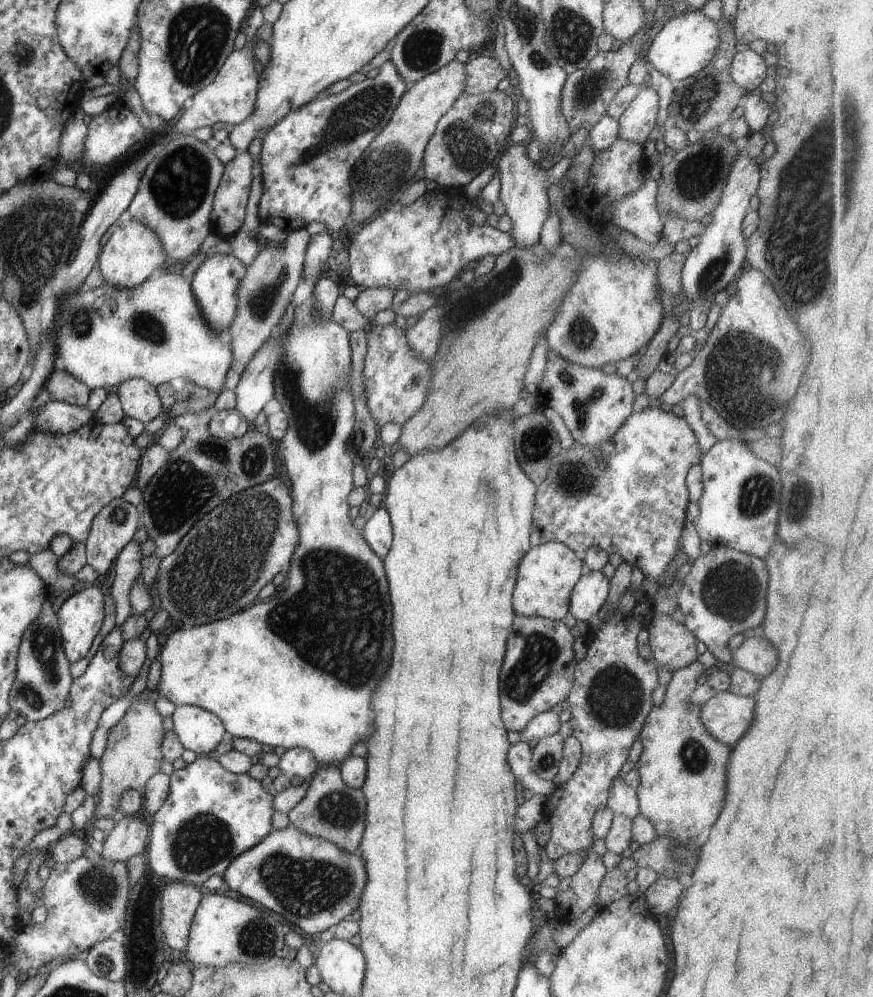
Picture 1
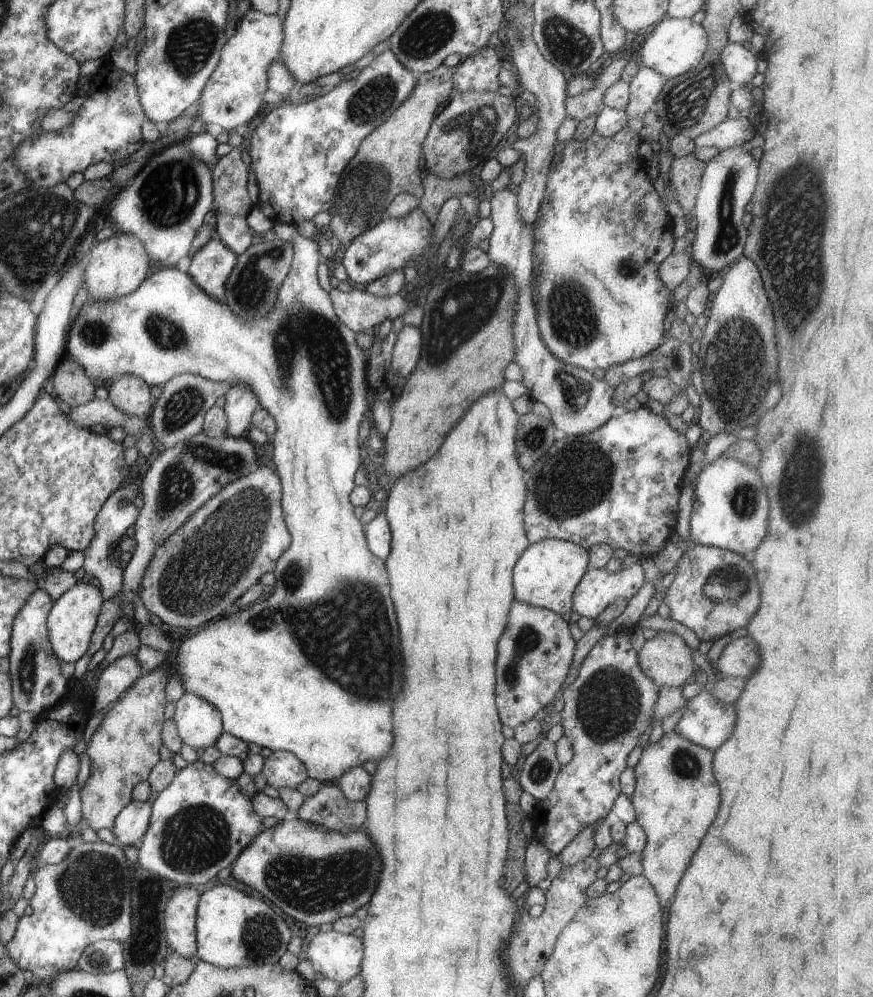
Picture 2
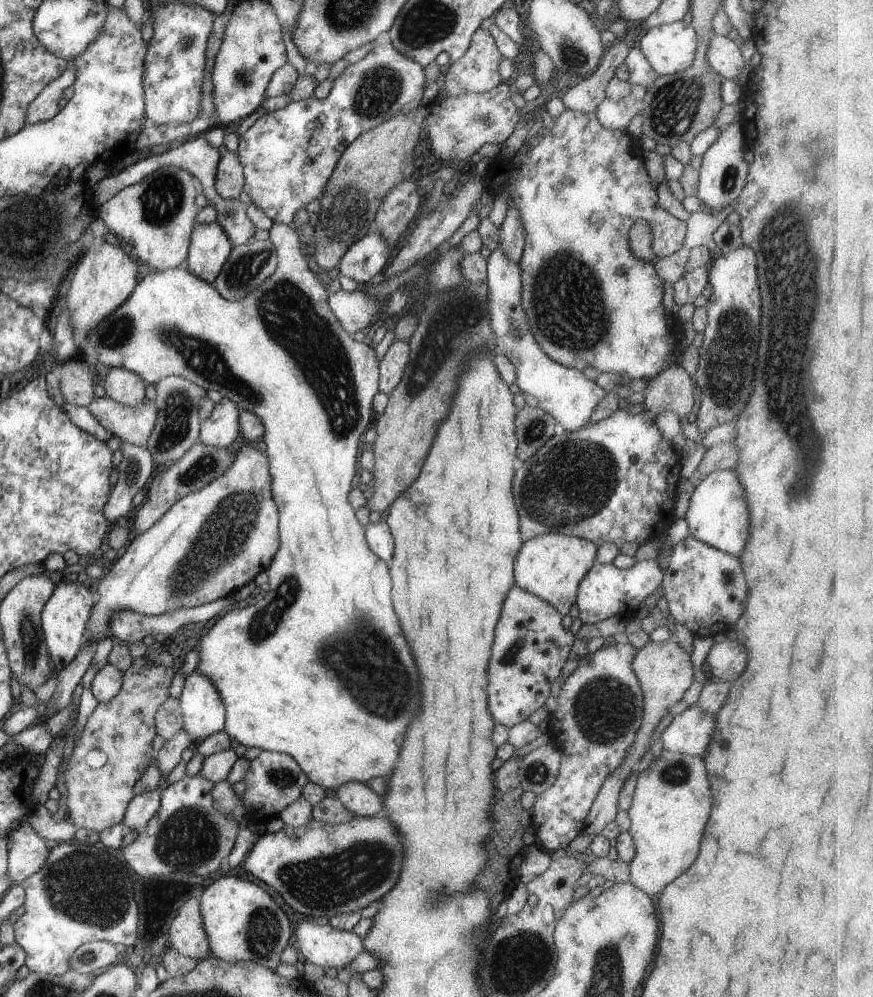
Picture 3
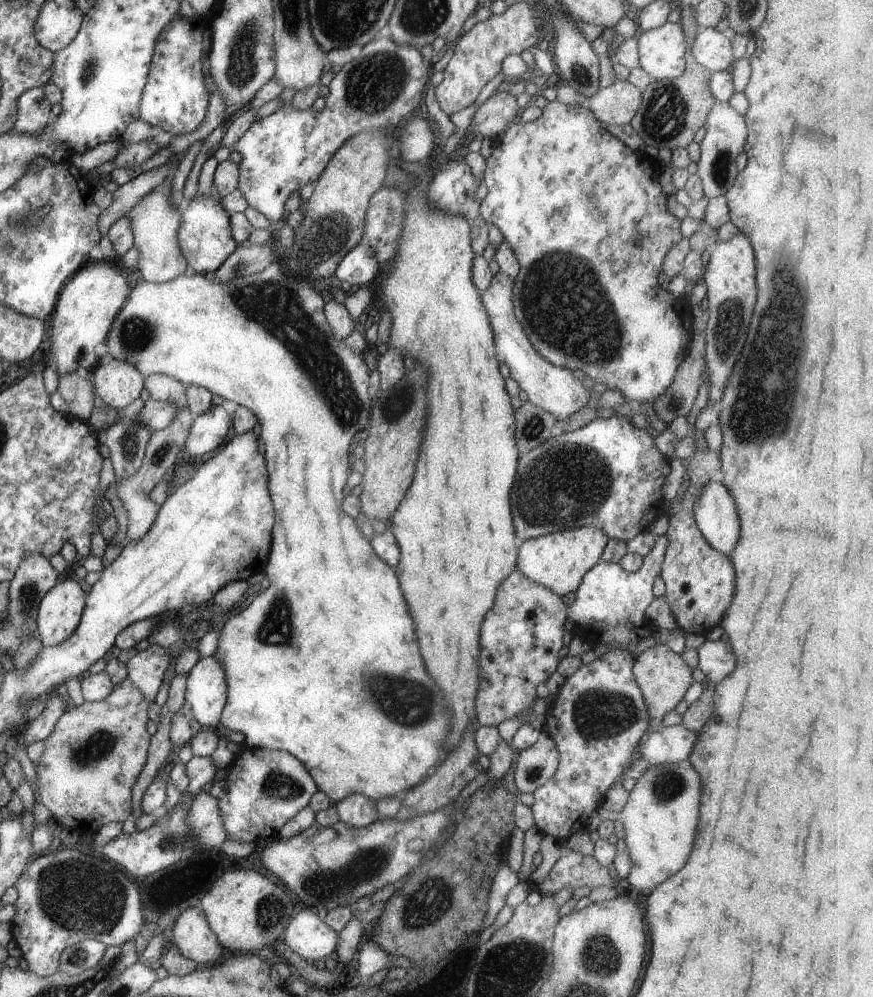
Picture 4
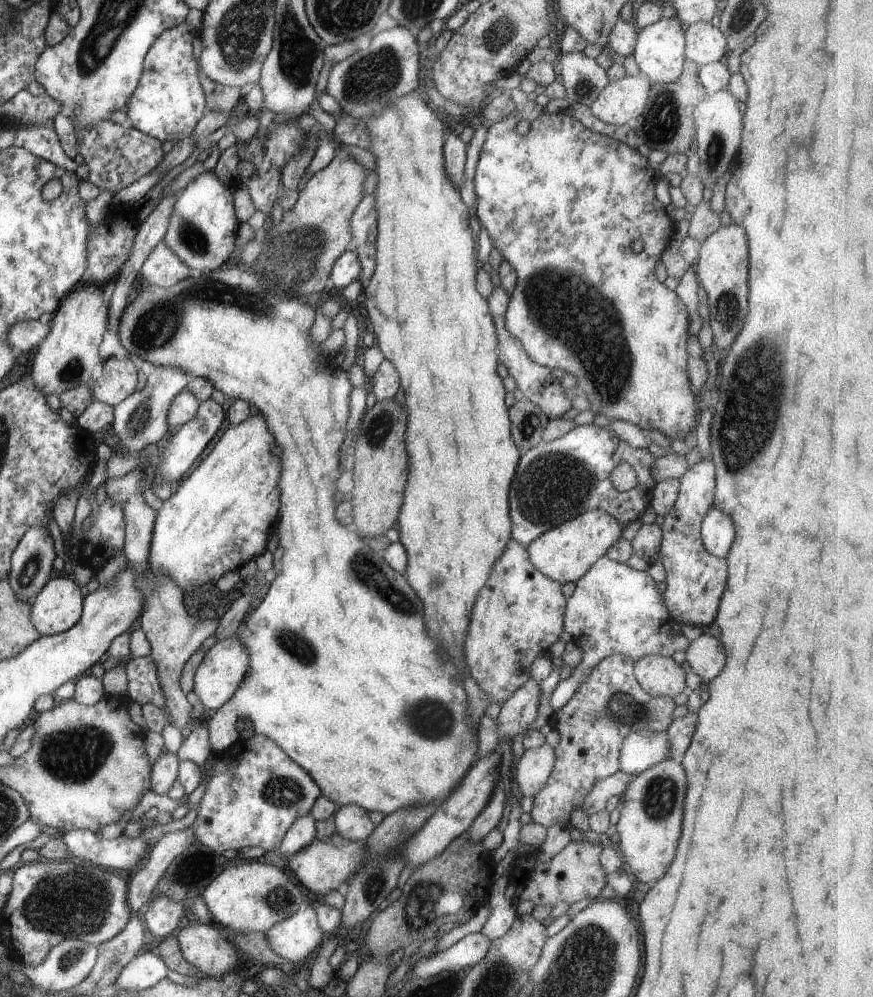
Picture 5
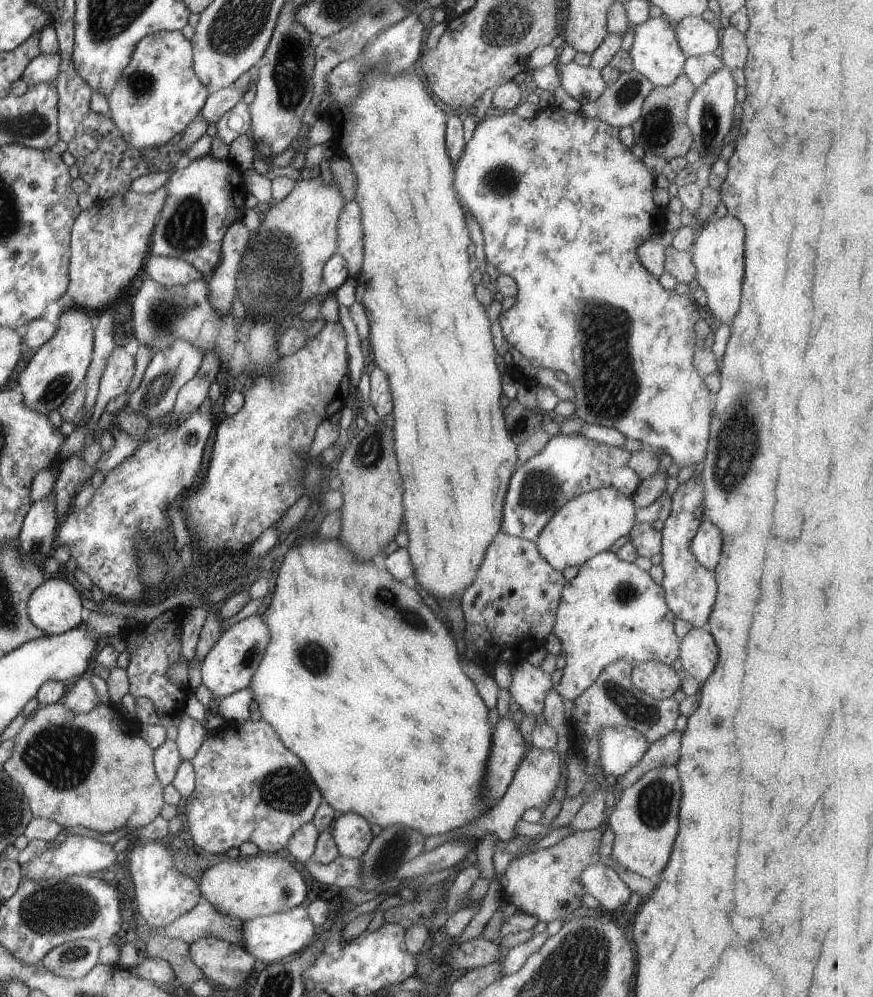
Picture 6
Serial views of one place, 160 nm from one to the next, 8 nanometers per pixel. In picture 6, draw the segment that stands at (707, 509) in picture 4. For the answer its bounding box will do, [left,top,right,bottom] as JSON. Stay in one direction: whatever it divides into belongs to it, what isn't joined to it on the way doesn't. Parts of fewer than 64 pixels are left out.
[691,515,723,570]

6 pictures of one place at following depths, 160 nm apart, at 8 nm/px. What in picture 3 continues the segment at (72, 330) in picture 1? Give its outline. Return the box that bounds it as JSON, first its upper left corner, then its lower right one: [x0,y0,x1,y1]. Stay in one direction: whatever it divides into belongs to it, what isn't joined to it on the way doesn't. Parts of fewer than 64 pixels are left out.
[83,223,420,793]

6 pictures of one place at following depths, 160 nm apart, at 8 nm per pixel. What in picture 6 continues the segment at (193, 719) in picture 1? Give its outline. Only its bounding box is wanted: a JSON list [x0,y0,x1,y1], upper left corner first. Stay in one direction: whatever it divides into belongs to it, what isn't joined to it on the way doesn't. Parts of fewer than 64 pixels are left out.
[200,614,270,704]

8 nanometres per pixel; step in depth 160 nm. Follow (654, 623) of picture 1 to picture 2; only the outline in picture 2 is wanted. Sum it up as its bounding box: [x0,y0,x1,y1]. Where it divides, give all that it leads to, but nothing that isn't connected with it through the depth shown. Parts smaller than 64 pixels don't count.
[637,631,696,691]

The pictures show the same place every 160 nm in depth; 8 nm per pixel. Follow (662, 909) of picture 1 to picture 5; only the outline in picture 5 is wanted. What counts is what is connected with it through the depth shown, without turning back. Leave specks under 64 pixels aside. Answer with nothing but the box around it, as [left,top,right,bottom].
[616,759,686,886]

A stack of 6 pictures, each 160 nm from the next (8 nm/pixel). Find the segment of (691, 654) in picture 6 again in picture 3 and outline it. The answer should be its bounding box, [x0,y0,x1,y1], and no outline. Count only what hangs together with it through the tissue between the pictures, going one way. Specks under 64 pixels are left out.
[706,638,748,682]

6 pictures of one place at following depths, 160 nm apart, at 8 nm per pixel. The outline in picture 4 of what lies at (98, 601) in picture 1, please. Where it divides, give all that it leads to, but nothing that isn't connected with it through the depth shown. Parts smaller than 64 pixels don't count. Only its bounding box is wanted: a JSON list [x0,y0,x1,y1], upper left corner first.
[37,579,87,647]

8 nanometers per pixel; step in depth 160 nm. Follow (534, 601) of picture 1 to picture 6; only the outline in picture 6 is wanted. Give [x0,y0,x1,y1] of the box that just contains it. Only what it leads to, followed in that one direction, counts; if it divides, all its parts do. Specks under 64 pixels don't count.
[536,486,635,572]

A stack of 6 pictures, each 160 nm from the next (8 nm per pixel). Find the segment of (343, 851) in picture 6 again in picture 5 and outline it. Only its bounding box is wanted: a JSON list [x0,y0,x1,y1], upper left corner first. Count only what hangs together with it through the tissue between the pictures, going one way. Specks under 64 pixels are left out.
[333,806,376,842]

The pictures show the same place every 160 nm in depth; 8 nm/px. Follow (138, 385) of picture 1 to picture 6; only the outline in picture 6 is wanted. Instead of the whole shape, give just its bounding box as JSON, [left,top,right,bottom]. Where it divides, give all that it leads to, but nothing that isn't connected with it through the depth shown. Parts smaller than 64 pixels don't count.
[90,346,134,424]

